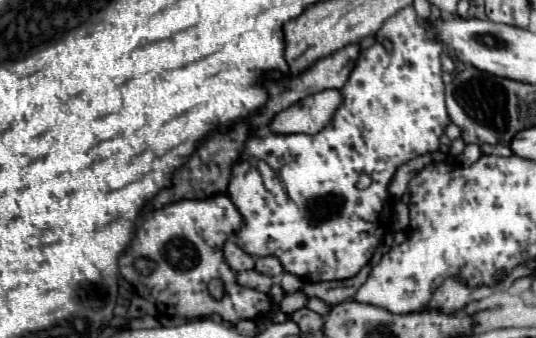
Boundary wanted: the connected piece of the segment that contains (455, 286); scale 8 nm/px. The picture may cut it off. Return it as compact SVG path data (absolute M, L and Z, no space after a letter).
M446 278L442 286L434 292L426 310L440 310L444 314L460 312L470 300L474 300L474 290L464 286L456 278Z

